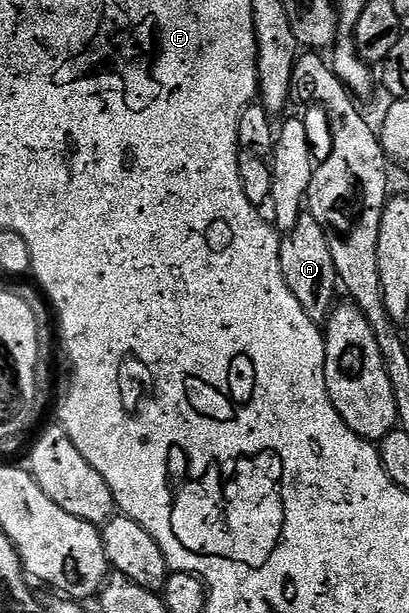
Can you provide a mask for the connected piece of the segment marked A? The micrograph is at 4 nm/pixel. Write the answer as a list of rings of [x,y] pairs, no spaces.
[[[304,212],[299,223],[291,231],[282,235],[279,251],[281,252],[281,272],[285,276],[285,284],[301,300],[301,308],[309,316],[309,320],[323,324],[331,317],[336,305],[335,293],[340,293],[339,273],[333,264],[331,251],[332,239],[327,231],[317,224],[317,220],[309,212]]]

